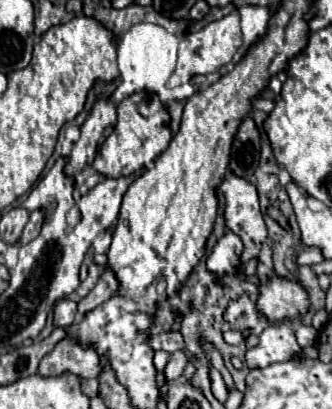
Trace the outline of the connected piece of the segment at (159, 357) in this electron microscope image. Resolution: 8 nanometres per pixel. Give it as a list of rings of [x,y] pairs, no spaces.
[[[156,352],[154,354],[154,366],[156,366],[156,384],[158,384],[158,388],[162,388],[164,386],[164,382],[166,382],[166,378],[164,378],[164,368],[166,368],[166,364],[170,362],[170,354],[168,352]]]

